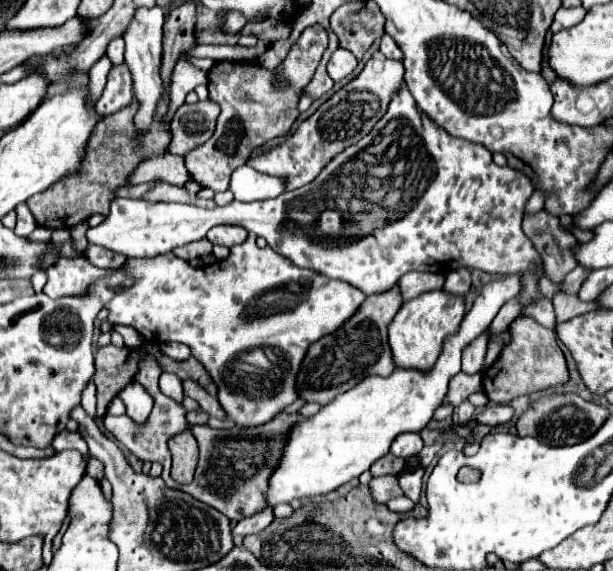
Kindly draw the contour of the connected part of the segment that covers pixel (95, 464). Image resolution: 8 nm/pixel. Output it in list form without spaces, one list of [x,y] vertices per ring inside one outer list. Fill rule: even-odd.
[[[90,457],[90,463],[88,463],[86,473],[90,473],[90,477],[100,483],[104,479],[104,465],[102,465],[102,461],[98,461],[96,457]]]

